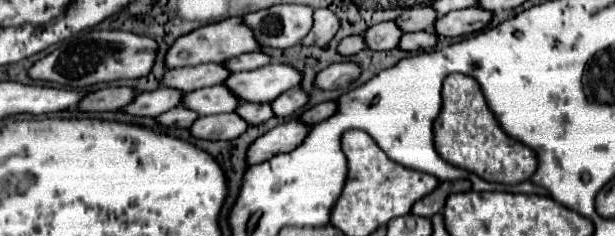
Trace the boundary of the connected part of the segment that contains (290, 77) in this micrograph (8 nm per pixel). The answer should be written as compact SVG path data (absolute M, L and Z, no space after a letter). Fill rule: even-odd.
M272 62L250 72L236 72L224 84L244 102L272 102L282 92L300 86L302 72L290 64Z

